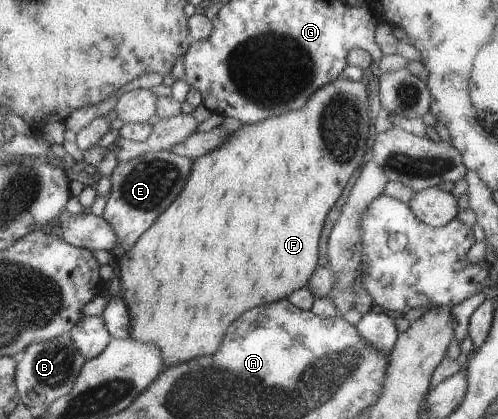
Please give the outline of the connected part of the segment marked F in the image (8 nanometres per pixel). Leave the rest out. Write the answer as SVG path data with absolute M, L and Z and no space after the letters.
M342 73L333 82L317 88L303 108L289 110L281 116L271 116L271 118L265 118L265 120L259 120L259 122L242 124L240 129L231 133L229 140L223 146L219 146L217 150L211 150L211 152L193 160L191 174L189 174L183 190L179 192L179 196L167 206L165 212L161 212L159 218L155 220L155 224L139 238L139 241L133 247L117 253L114 261L121 269L119 294L125 300L125 304L129 308L129 314L131 314L130 338L135 338L139 342L151 342L157 348L161 348L163 364L165 364L164 369L183 364L183 362L195 359L201 354L215 352L215 348L219 348L221 338L223 338L225 330L229 328L229 324L233 320L237 320L243 312L255 308L257 304L269 304L286 299L291 292L308 287L313 272L318 268L319 240L321 230L323 230L323 222L325 222L327 214L342 195L353 172L361 168L363 156L368 148L367 138L369 125L371 124L368 117L370 110L368 95L367 86L361 82L348 80Z

